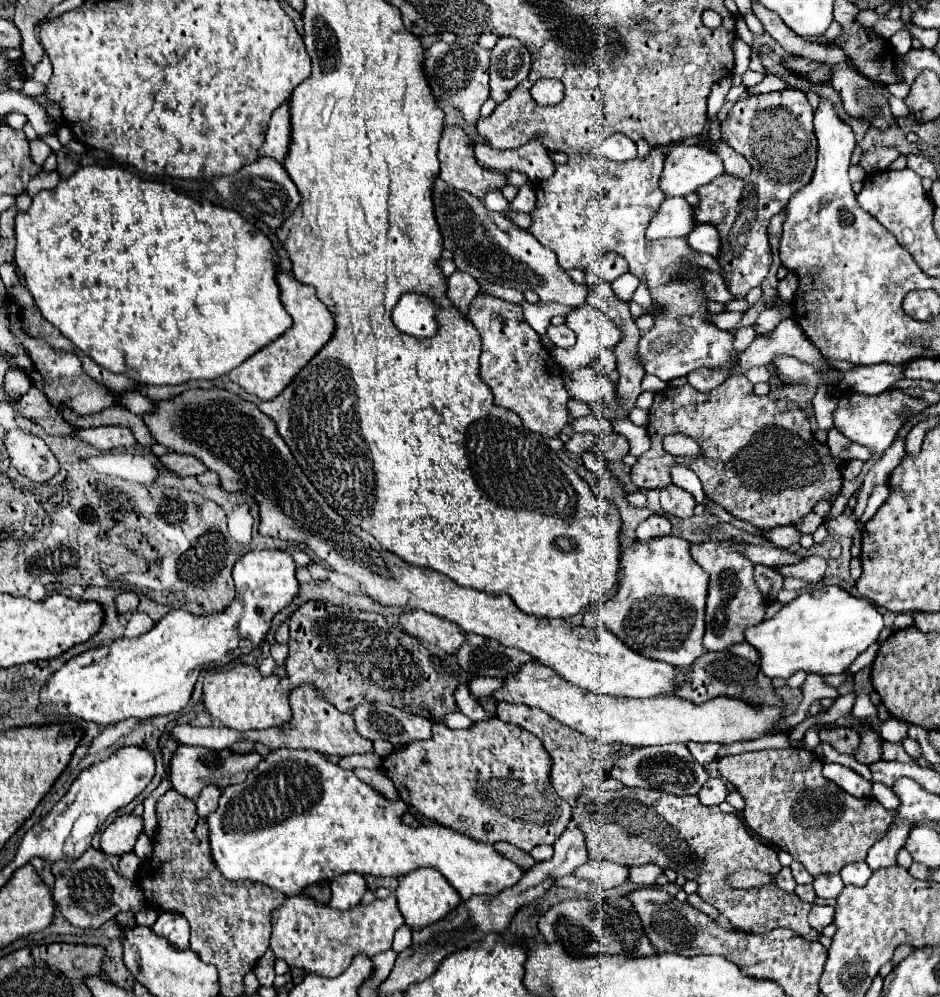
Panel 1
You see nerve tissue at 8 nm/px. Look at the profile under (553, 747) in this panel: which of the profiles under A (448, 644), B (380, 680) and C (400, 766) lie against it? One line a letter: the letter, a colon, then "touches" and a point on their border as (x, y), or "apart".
A: apart
B: apart
C: touches (545, 751)

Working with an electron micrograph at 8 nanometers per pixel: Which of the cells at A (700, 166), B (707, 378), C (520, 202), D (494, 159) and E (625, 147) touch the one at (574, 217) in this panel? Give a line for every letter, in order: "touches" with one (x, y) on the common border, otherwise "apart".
A: touches (660, 175)
B: touches (711, 369)
C: touches (535, 198)
D: touches (549, 176)
E: touches (620, 161)

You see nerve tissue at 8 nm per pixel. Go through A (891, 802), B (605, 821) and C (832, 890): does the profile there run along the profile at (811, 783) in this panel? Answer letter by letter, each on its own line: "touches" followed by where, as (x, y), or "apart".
A: touches (882, 804)
B: touches (769, 843)
C: touches (826, 874)

